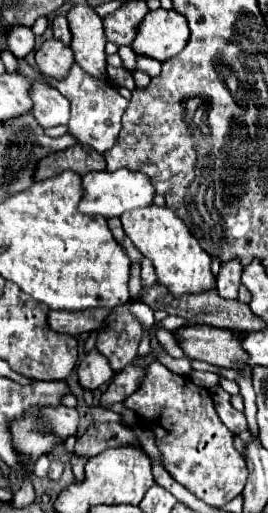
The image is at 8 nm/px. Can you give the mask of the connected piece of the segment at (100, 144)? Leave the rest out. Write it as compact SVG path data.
M73 64L73 70L69 72L69 76L65 80L49 80L49 78L45 78L45 80L71 102L71 114L67 127L68 133L75 138L77 143L91 146L101 154L105 150L113 148L113 144L117 142L119 130L121 130L121 116L127 108L127 100L119 96L117 88L91 78L89 74L85 74L79 68L79 64Z

